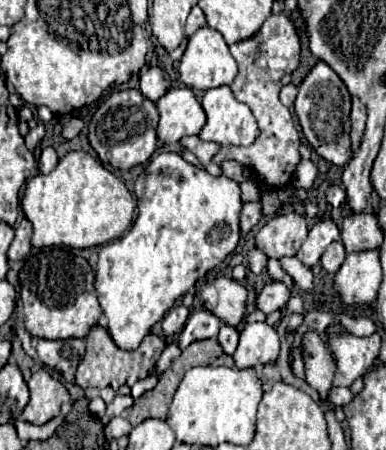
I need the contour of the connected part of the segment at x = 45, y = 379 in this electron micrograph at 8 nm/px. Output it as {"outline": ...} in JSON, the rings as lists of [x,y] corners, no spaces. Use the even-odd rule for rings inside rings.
{"outline":[[[45,369],[33,371],[29,379],[29,391],[31,399],[25,411],[21,413],[21,419],[33,425],[45,425],[47,421],[59,415],[63,403],[71,401],[63,383],[53,379]]]}

